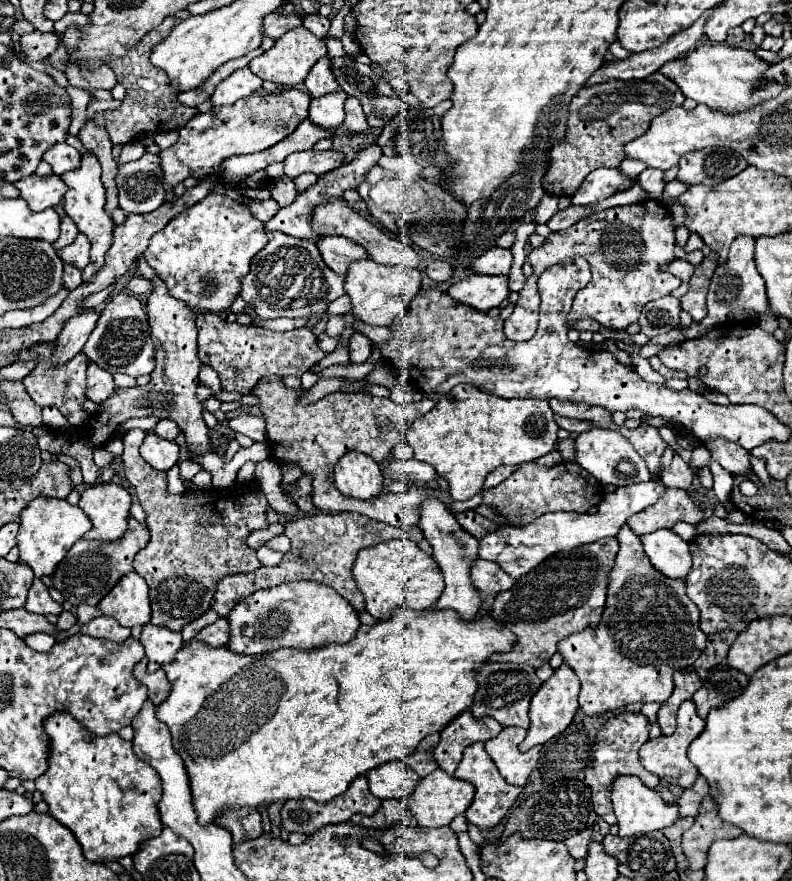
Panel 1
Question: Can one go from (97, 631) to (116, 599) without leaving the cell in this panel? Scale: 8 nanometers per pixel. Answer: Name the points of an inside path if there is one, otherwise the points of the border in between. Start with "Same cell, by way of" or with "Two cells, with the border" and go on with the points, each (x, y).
Two cells, with the border (103, 614), (107, 615), (108, 617), (113, 617), (120, 625), (122, 625), (122, 627), (131, 628)

